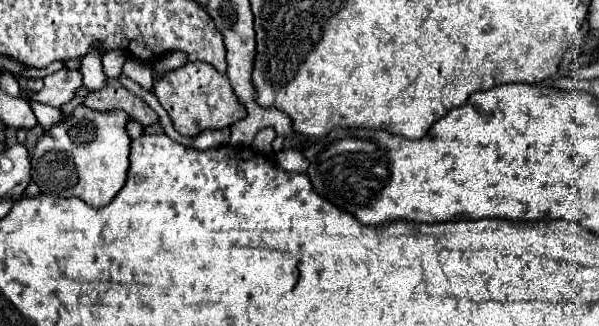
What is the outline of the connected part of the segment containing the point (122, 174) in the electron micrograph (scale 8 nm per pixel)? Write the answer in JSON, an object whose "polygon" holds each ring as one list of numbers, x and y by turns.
{"polygon":[[77,106,71,116,67,116,63,122,51,126,49,132,43,132,37,138,35,150,31,154,31,178,37,182,43,194,55,194,55,196,77,196,83,202,87,202,93,208,107,206,115,194,125,186,127,180,127,168,129,168,129,144,131,138,127,134,127,122,129,116,123,110,111,110,111,112,97,112,89,110,87,106]]}

